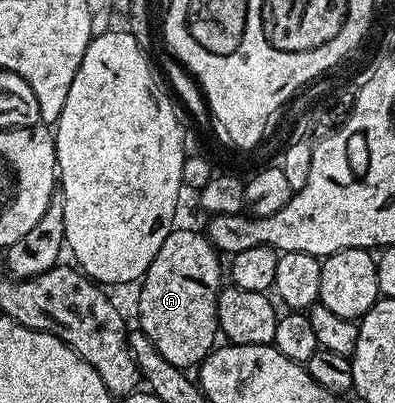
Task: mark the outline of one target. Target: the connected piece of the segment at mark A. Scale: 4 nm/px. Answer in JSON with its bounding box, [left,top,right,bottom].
[138,228,224,367]

